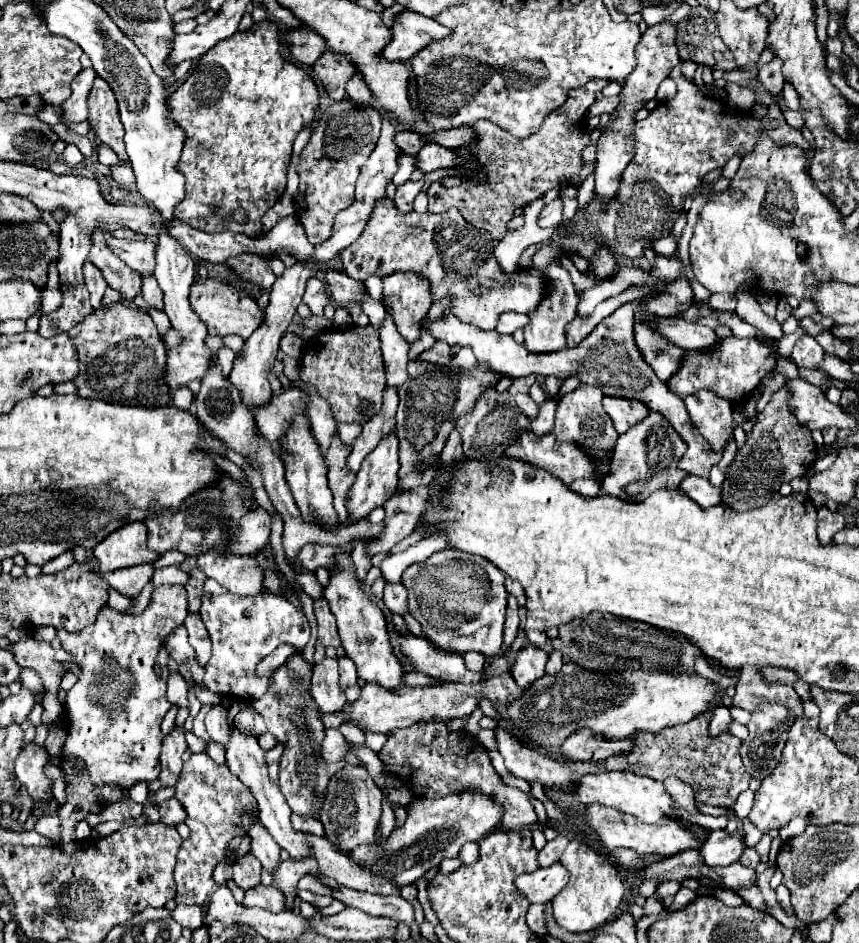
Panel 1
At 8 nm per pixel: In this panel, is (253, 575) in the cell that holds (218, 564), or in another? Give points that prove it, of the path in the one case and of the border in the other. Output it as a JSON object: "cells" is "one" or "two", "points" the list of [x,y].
{"cells":"one","points":[[224,570],[232,570]]}

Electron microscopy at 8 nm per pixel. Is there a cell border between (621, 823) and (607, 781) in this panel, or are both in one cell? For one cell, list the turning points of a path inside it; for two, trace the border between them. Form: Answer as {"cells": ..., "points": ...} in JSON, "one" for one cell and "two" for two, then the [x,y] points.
{"cells":"two","points":[[584,808],[592,804],[602,805],[624,812],[624,814],[631,814],[648,824],[656,824],[656,822],[664,819],[678,820]]}

